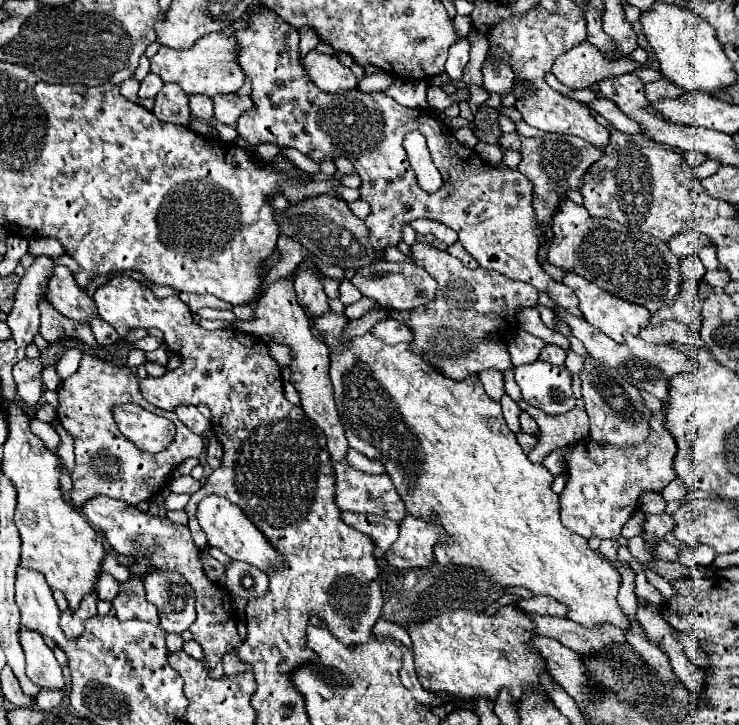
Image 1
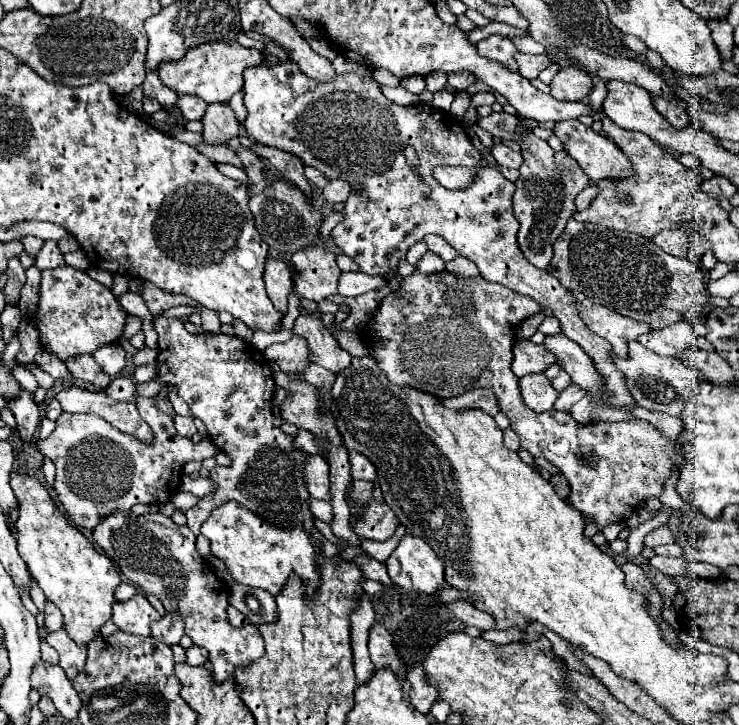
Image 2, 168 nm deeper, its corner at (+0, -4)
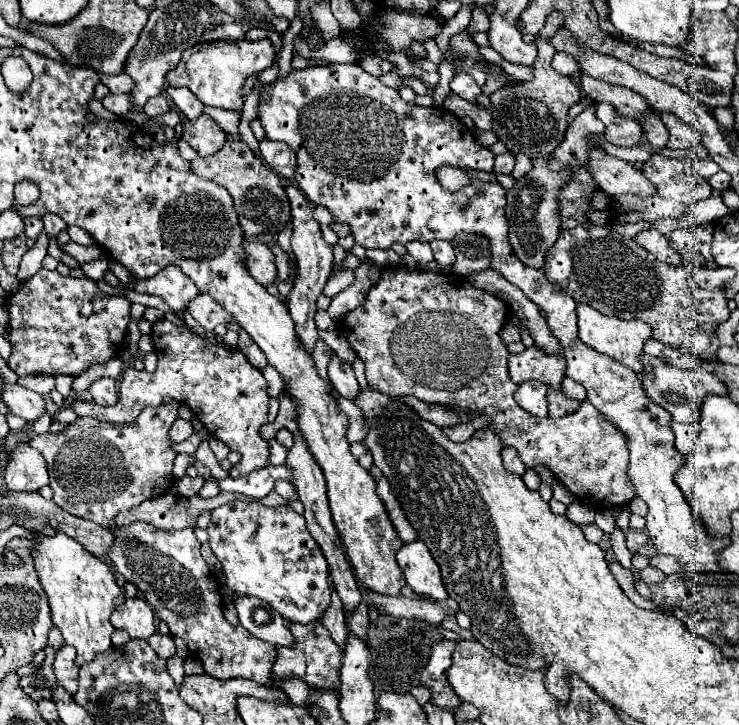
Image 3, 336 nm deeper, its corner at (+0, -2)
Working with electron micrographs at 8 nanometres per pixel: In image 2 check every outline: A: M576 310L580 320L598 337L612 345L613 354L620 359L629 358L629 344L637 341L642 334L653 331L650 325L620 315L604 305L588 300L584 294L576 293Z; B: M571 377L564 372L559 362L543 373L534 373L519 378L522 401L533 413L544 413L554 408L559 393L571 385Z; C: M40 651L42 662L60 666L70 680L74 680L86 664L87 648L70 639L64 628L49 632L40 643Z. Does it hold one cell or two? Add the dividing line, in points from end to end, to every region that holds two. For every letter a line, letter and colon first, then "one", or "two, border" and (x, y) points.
A: one
B: two, border (543, 372), (550, 381), (551, 386), (558, 393)
C: two, border (45, 642), (57, 652), (59, 657), (57, 664)

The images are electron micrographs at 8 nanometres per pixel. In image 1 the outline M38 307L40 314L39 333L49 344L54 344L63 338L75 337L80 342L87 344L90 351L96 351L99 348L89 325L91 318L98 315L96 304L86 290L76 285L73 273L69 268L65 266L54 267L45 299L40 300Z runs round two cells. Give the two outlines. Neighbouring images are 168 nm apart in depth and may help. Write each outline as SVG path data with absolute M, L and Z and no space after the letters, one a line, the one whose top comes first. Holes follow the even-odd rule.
M55 266L48 283L45 299L64 317L89 323L97 316L94 299L75 283L72 271L65 266Z
M41 299L38 307L40 314L39 333L49 344L54 344L63 338L75 337L80 342L87 344L90 351L96 351L99 348L89 323L64 317L64 314L59 313L46 299Z

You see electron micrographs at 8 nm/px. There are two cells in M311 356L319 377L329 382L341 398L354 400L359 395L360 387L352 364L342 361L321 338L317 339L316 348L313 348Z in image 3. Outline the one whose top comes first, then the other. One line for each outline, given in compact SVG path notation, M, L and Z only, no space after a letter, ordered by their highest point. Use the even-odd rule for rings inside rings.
M321 338L317 339L316 348L313 348L311 353L312 360L314 360L314 367L321 379L329 382L327 366L331 354L331 348Z
M331 350L327 373L331 387L341 398L354 400L359 395L360 387L354 375L352 364L342 361L334 350Z

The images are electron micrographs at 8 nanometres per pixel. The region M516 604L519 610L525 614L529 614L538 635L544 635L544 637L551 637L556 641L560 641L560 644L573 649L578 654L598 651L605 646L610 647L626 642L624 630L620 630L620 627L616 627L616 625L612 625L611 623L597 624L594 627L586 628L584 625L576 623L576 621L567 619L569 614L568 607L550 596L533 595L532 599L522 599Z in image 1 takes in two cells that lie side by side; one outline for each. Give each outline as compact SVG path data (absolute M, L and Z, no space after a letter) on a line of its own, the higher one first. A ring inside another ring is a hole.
M533 595L532 599L522 599L516 603L525 614L568 617L569 609L560 601L547 595Z
M529 614L529 617L538 635L560 641L560 644L573 649L578 654L598 651L605 646L610 647L626 642L624 630L611 623L586 628L567 617L535 614Z

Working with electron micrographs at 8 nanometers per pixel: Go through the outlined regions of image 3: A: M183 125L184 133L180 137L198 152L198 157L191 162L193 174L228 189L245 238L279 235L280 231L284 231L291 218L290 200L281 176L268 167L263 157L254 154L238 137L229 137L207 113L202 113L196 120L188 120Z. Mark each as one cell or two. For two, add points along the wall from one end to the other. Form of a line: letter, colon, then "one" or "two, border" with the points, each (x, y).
A: two, border (230, 137), (214, 154), (198, 156)

